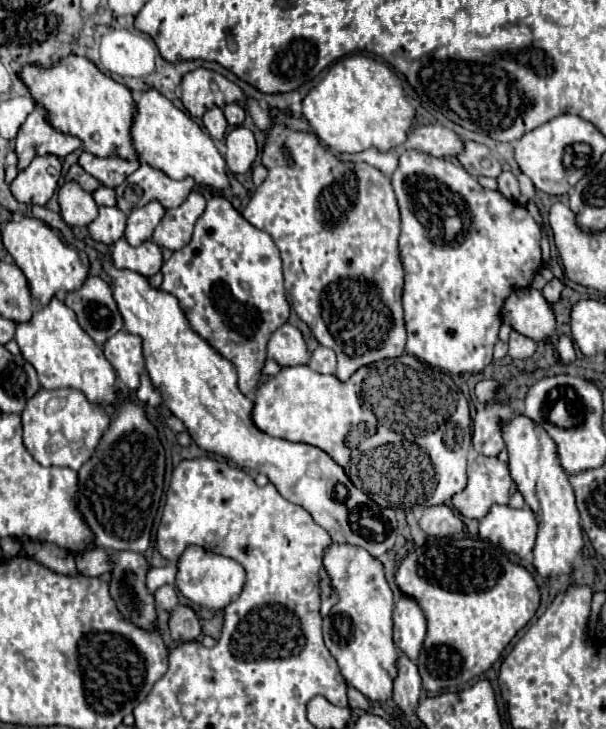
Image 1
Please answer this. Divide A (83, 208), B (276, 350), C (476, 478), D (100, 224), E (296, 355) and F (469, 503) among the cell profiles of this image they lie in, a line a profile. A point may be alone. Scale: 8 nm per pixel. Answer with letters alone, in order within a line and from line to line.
A
B E
C F
D

